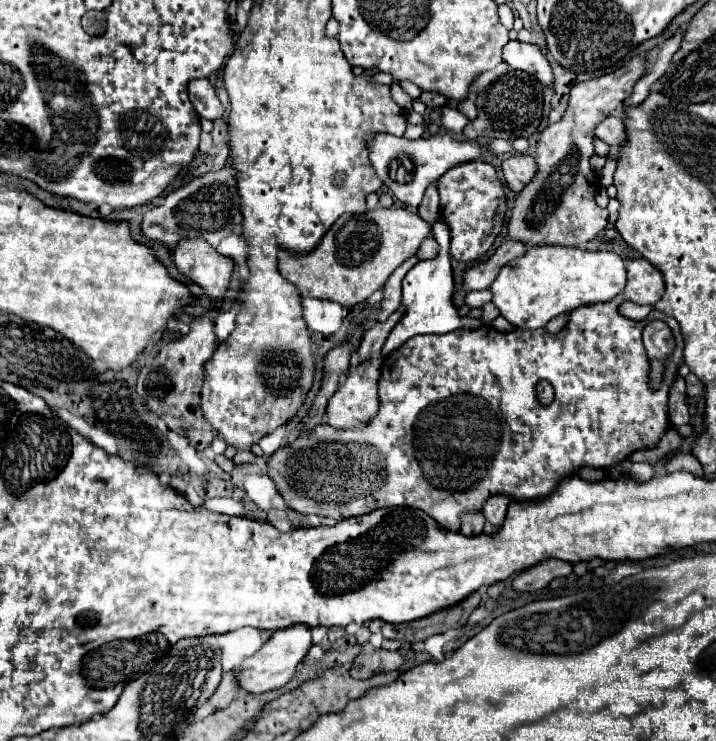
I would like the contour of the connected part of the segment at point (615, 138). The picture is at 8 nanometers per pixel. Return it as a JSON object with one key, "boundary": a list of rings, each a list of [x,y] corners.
{"boundary":[[[606,116],[598,126],[596,126],[596,136],[604,140],[608,146],[620,146],[624,142],[624,126],[622,118],[618,116]]]}

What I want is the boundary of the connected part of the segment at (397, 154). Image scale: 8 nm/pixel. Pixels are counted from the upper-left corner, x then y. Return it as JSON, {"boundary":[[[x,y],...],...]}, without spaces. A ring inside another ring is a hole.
{"boundary":[[[378,132],[378,134],[368,136],[368,152],[370,152],[370,162],[378,178],[384,182],[384,186],[388,186],[390,192],[400,202],[412,208],[418,208],[424,198],[424,190],[428,188],[430,182],[438,180],[452,166],[468,162],[468,160],[478,160],[482,156],[482,142],[480,140],[456,140],[446,134],[408,140],[404,136]]]}

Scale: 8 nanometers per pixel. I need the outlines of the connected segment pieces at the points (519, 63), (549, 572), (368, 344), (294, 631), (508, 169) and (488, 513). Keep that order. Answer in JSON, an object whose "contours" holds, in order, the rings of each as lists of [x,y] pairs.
{"contours":[[[[510,40],[504,46],[502,58],[504,58],[504,62],[510,68],[524,70],[524,72],[536,76],[540,80],[540,84],[544,84],[544,86],[550,86],[554,82],[552,68],[550,68],[546,56],[542,54],[542,50],[536,44],[526,44],[526,42]]],[[[550,558],[550,560],[538,562],[532,568],[522,570],[520,574],[516,574],[514,580],[512,580],[512,586],[514,586],[514,590],[520,590],[520,592],[540,590],[540,588],[548,586],[550,580],[554,580],[558,576],[572,574],[572,570],[574,570],[574,564]]],[[[400,308],[386,322],[376,322],[374,326],[368,328],[368,332],[364,334],[364,338],[358,346],[358,360],[360,362],[366,362],[366,360],[380,354],[390,330],[396,326],[396,320],[400,320]]],[[[296,624],[296,626],[284,628],[284,630],[276,630],[272,634],[272,638],[268,642],[264,642],[264,646],[254,656],[246,658],[242,666],[234,668],[238,672],[240,686],[246,688],[246,692],[252,692],[252,694],[262,694],[262,692],[268,692],[268,690],[282,688],[298,672],[298,668],[304,662],[310,646],[312,646],[312,630],[304,624]]],[[[512,154],[502,162],[502,174],[508,188],[518,194],[534,176],[536,162],[530,154]]],[[[492,496],[492,500],[488,500],[488,504],[484,504],[484,510],[482,510],[482,512],[484,512],[486,520],[488,520],[492,526],[500,528],[500,526],[504,524],[504,520],[506,520],[508,506],[510,506],[508,496]]]]}

